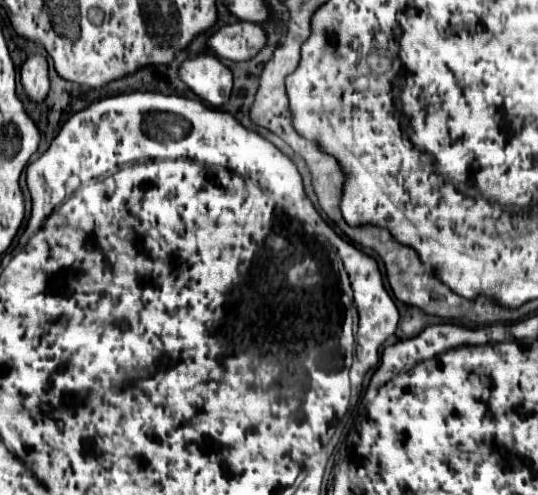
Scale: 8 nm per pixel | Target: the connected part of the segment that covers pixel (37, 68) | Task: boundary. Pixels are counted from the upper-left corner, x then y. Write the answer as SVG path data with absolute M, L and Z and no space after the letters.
M31 53L21 67L21 83L27 97L35 103L43 103L49 91L49 67L47 59L39 53Z

